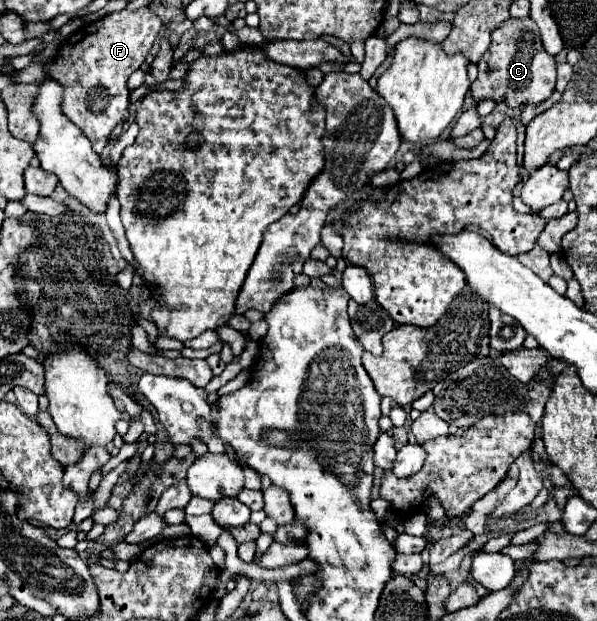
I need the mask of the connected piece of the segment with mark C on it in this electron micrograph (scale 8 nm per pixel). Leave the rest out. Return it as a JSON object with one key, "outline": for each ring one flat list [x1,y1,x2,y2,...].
{"outline":[[530,17,524,21,508,19,502,27,494,29,488,51,478,61,478,77,470,85,470,95,476,103,492,99,506,103,510,109,522,105,540,105,556,91,556,61,542,49,538,27]]}

